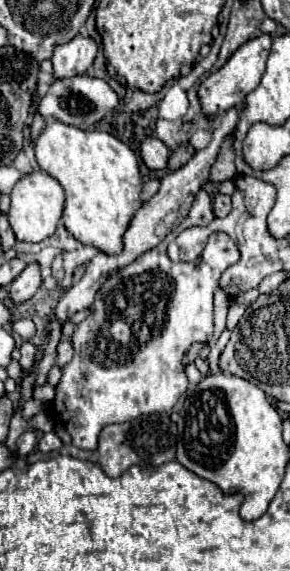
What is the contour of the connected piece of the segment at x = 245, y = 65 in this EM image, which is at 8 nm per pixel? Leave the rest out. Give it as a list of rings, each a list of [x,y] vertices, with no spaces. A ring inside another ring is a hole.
[[[262,34],[258,38],[252,38],[252,40],[244,42],[218,72],[212,72],[200,84],[200,90],[198,90],[198,96],[200,96],[200,102],[202,102],[202,112],[216,118],[216,116],[222,116],[226,110],[244,102],[246,94],[250,94],[250,90],[254,90],[258,86],[258,82],[264,74],[264,64],[266,64],[270,46],[272,46],[270,34]]]

